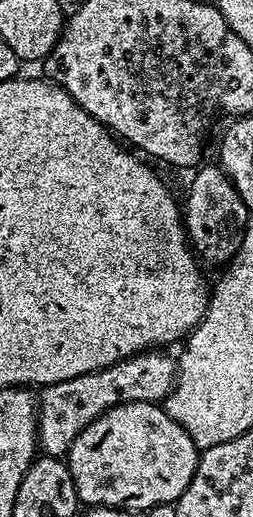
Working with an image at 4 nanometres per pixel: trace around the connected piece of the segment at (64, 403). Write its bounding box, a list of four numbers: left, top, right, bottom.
[38,351,178,457]

